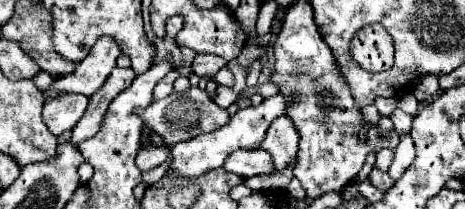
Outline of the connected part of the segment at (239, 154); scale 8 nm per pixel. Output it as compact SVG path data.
M254 149L254 151L234 151L226 163L224 163L226 171L232 171L240 177L254 177L254 175L262 175L262 173L274 173L274 165L272 165L272 157L270 153L266 153L264 149Z

